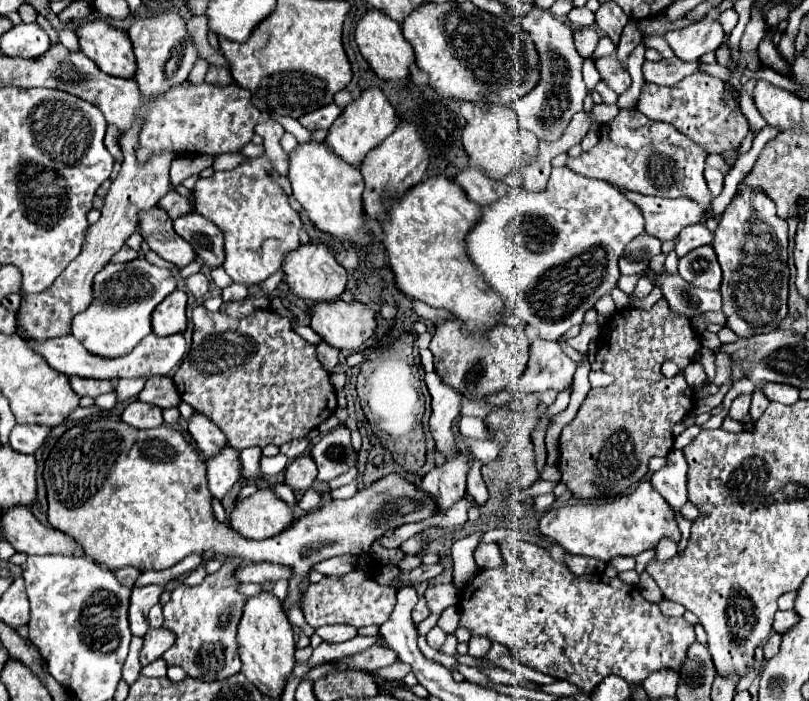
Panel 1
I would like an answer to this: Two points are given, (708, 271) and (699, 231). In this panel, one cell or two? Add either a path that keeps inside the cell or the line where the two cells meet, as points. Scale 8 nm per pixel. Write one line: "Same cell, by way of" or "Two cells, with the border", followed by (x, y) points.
Two cells, with the border (680, 258), (683, 258), (685, 255), (687, 255), (689, 251), (694, 251), (695, 249), (697, 249), (697, 247), (702, 247), (711, 244)

